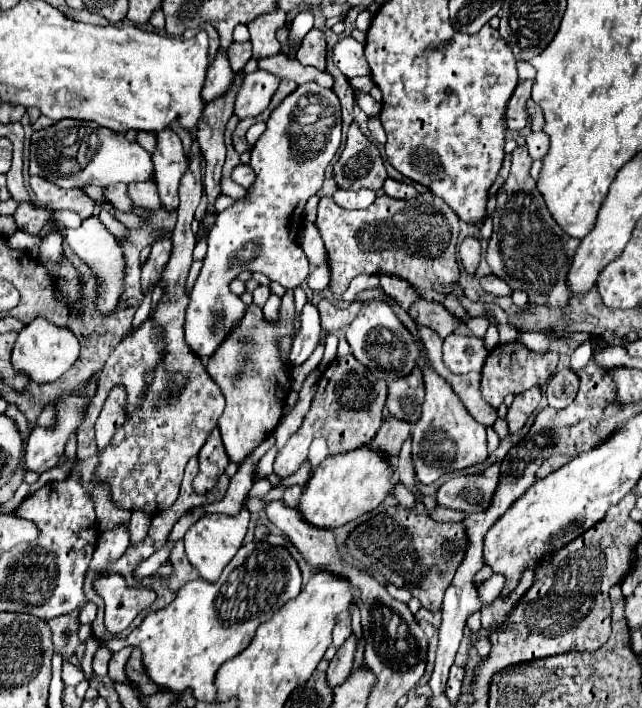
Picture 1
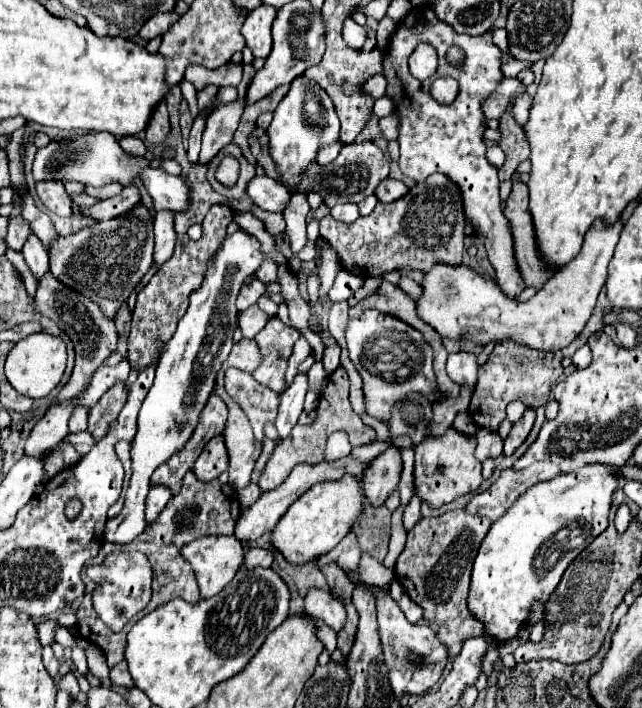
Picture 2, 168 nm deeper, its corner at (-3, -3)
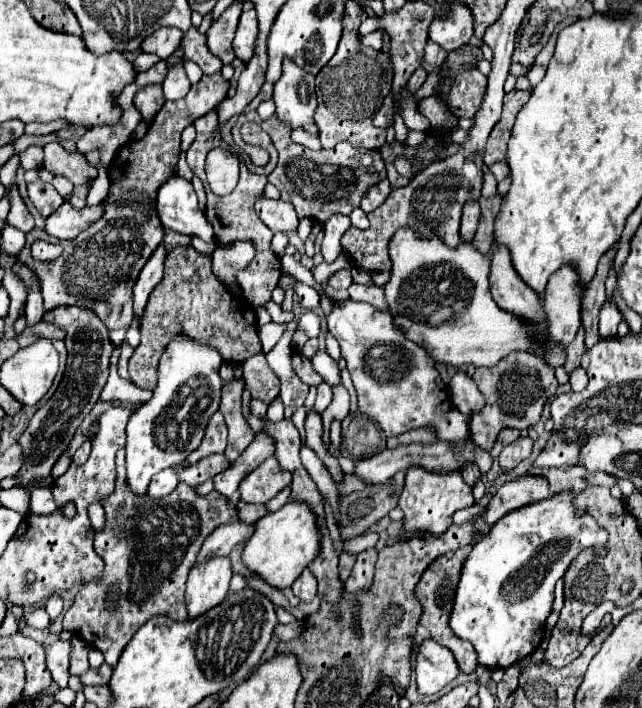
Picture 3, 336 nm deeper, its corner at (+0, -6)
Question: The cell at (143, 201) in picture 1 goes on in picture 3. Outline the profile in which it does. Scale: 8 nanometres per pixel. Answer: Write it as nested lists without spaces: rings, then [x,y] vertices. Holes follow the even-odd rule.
[[[65,201],[51,217],[47,217],[45,231],[57,239],[73,239],[89,225],[93,225],[103,215],[103,211],[103,205],[75,209],[71,203]]]

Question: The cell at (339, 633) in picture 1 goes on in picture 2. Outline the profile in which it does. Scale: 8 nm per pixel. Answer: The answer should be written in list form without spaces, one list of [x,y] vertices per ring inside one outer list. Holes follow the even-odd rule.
[[[310,588],[308,594],[304,596],[304,608],[306,608],[308,616],[324,620],[334,632],[342,630],[346,612],[344,612],[344,606],[340,602],[336,602],[332,592],[328,592],[324,588]]]

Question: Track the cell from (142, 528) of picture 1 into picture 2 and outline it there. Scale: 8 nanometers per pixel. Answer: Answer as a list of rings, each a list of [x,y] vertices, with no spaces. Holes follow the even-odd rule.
[[[162,484],[152,486],[146,500],[146,520],[154,522],[170,498],[172,498],[172,492],[168,490],[168,486],[162,486]]]

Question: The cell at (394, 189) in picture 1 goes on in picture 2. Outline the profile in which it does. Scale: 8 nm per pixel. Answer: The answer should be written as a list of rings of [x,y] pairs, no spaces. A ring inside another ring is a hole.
[[[386,178],[386,180],[380,182],[380,186],[376,188],[376,198],[378,198],[378,202],[392,202],[392,200],[402,198],[406,192],[408,192],[408,188],[406,188],[400,180]]]

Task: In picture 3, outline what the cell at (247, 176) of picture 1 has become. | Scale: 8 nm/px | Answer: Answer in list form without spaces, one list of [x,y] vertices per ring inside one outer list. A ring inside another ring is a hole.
[[[265,195],[257,197],[255,201],[255,213],[259,215],[259,219],[273,231],[293,231],[297,229],[297,215],[295,215],[295,209],[293,205],[289,205],[287,201],[281,201],[281,199],[267,199]]]

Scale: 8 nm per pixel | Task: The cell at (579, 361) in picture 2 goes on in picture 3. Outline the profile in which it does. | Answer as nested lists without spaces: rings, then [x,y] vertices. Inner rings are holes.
[[[575,367],[569,373],[569,383],[571,383],[571,389],[573,391],[581,391],[587,385],[587,373],[583,371],[583,367]]]

